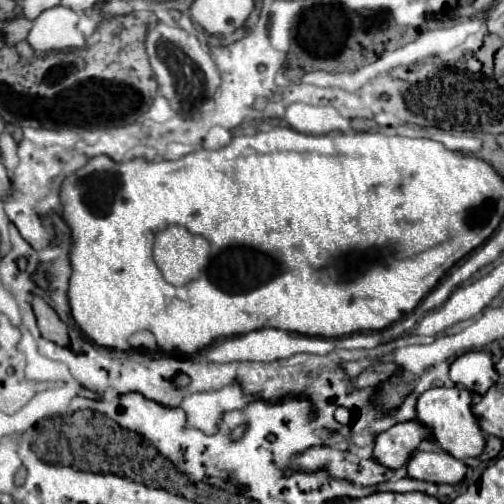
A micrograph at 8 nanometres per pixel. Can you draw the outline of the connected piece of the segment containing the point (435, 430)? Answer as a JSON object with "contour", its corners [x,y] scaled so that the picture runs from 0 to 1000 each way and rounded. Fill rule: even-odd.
{"contour":[[[901,766],[901,770],[853,770],[829,790],[829,802],[825,802],[825,813],[829,813],[825,833],[853,849],[857,857],[853,873],[877,885],[881,897],[897,901],[909,913],[948,909],[964,885],[964,869],[948,845],[948,829],[940,829],[940,817],[933,813],[937,798],[940,798],[940,786],[933,774],[917,766]]]}

